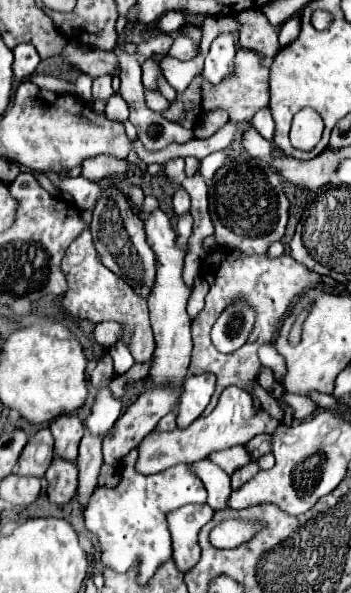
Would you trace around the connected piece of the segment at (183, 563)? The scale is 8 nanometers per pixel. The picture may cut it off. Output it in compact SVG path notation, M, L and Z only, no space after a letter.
M191 504L189 508L177 508L167 514L167 524L169 524L171 540L173 540L173 560L181 572L187 572L199 562L197 536L199 536L199 530L211 520L211 516L213 516L213 510L209 504Z

